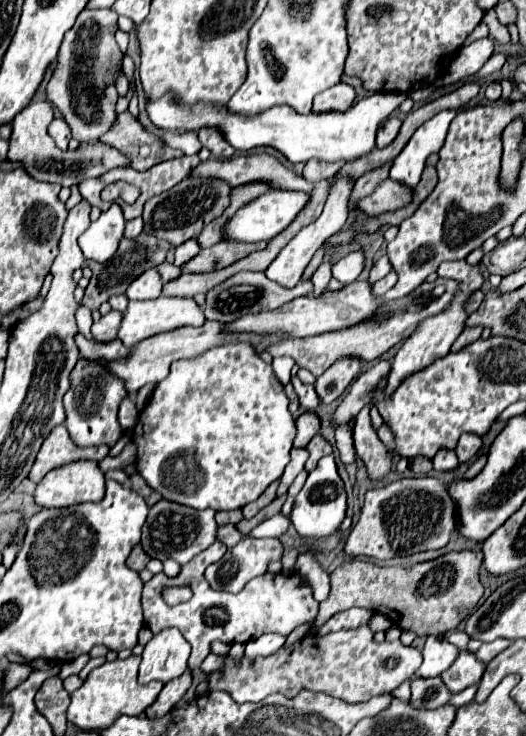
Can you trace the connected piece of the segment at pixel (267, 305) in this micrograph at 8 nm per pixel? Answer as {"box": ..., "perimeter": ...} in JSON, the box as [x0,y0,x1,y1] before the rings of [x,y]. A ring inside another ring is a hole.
{"box":[205,272,313,322],"perimeter":[[[239,272],[225,280],[223,284],[215,286],[213,290],[207,292],[207,302],[205,302],[205,316],[207,320],[217,320],[217,322],[231,322],[233,318],[241,318],[245,314],[255,314],[255,312],[245,312],[245,310],[275,310],[277,306],[283,306],[285,302],[297,298],[297,296],[307,296],[313,292],[313,280],[301,278],[293,290],[285,290],[285,286],[275,286],[273,280],[269,280],[263,272]]]}

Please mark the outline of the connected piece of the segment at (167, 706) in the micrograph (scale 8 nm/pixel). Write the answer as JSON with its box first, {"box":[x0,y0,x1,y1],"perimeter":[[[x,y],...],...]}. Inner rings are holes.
{"box":[145,670,193,718],"perimeter":[[[187,670],[185,674],[181,674],[181,678],[175,678],[173,682],[167,682],[167,684],[163,686],[161,694],[157,696],[157,700],[145,710],[145,714],[147,714],[149,718],[159,718],[159,716],[167,714],[169,710],[173,710],[173,708],[181,702],[183,694],[189,690],[191,682],[193,682],[191,670]]]}

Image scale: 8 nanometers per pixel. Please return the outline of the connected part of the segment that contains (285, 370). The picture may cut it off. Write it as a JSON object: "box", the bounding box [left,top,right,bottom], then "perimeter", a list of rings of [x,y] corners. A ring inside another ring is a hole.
{"box":[273,357,295,384],"perimeter":[[[276,357],[273,359],[273,372],[281,380],[281,384],[287,384],[291,380],[291,368],[295,361],[290,357]]]}

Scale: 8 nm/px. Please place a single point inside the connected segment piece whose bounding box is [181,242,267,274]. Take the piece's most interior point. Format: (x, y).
(225, 253)

